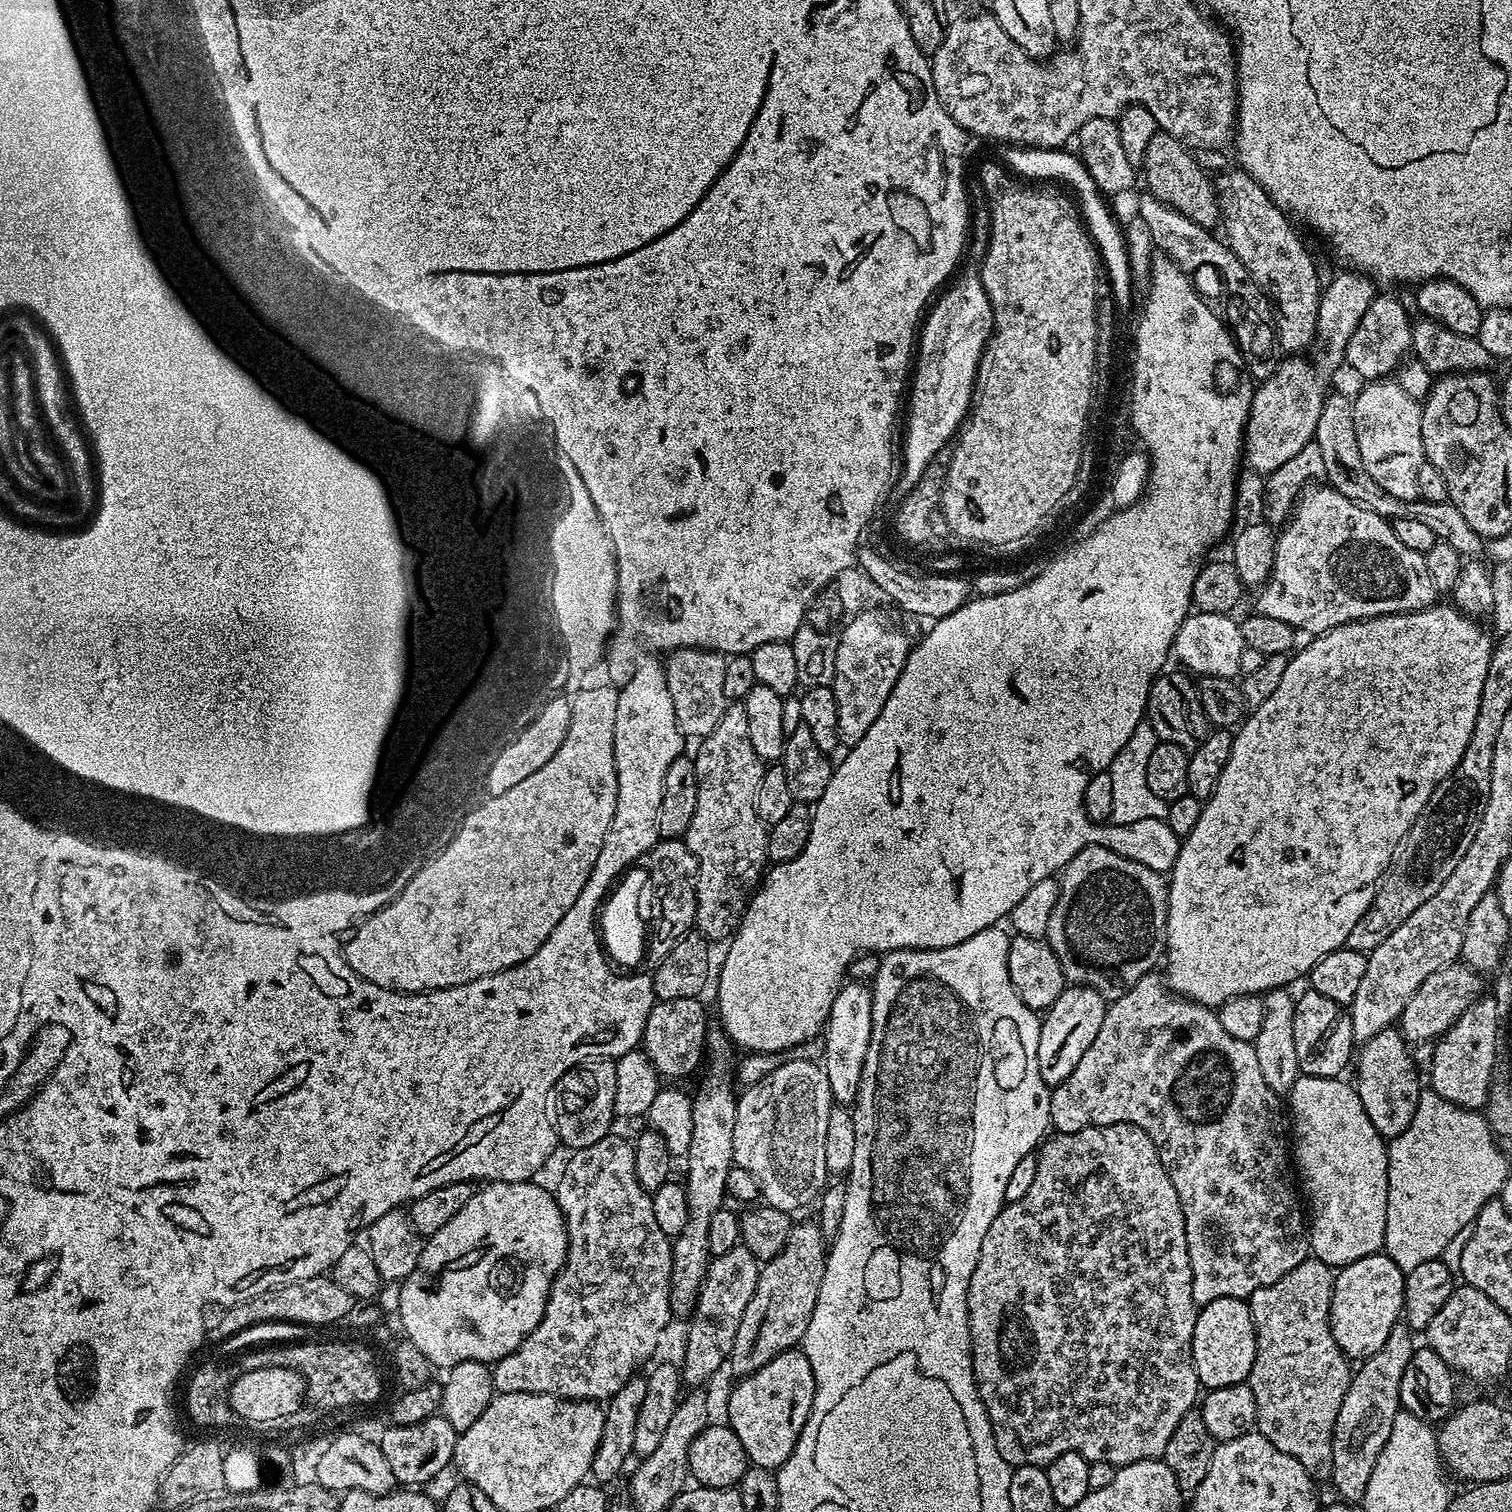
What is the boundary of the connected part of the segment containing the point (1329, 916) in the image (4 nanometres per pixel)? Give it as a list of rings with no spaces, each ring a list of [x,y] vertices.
[[[1437,602],[1430,608],[1423,608],[1420,612],[1395,612],[1389,616],[1375,616],[1369,620],[1355,620],[1349,624],[1331,628],[1328,632],[1313,635],[1309,639],[1312,641],[1304,649],[1301,647],[1289,659],[1286,674],[1282,674],[1282,682],[1278,682],[1278,690],[1274,690],[1274,694],[1270,694],[1270,698],[1266,698],[1266,702],[1262,702],[1262,706],[1251,709],[1250,715],[1239,725],[1238,731],[1232,737],[1230,762],[1226,762],[1226,770],[1222,770],[1222,778],[1218,778],[1218,786],[1212,791],[1211,796],[1204,801],[1202,818],[1198,818],[1194,830],[1190,830],[1190,834],[1183,837],[1178,850],[1178,858],[1167,877],[1166,964],[1168,960],[1168,972],[1166,971],[1166,983],[1173,992],[1176,992],[1179,996],[1185,996],[1187,1000],[1192,1000],[1195,1004],[1205,1004],[1208,1008],[1216,1010],[1219,1009],[1221,1004],[1235,996],[1254,996],[1268,992],[1272,988],[1288,988],[1292,986],[1295,980],[1303,981],[1307,977],[1308,971],[1318,962],[1322,962],[1322,958],[1326,958],[1326,954],[1347,945],[1350,930],[1354,930],[1354,926],[1358,926],[1362,914],[1366,914],[1370,902],[1376,897],[1377,887],[1384,873],[1388,871],[1398,849],[1403,845],[1408,831],[1412,829],[1413,822],[1419,818],[1422,810],[1427,806],[1430,794],[1434,794],[1436,787],[1451,774],[1454,766],[1458,766],[1458,762],[1466,750],[1466,742],[1470,742],[1470,734],[1474,734],[1474,722],[1478,718],[1478,710],[1482,702],[1482,686],[1486,686],[1486,670],[1490,670],[1494,640],[1493,637],[1488,637],[1487,630],[1480,625],[1483,623],[1477,622],[1473,617],[1461,612],[1459,608],[1451,603],[1448,604]]]

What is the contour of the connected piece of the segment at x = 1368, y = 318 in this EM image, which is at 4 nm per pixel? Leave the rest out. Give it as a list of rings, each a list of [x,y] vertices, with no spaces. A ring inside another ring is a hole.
[[[1377,295],[1366,314],[1362,314],[1362,322],[1358,322],[1358,330],[1354,330],[1354,336],[1346,346],[1344,359],[1347,367],[1352,367],[1364,382],[1380,382],[1391,377],[1388,375],[1403,362],[1404,355],[1409,355],[1412,325],[1407,310],[1394,297]]]

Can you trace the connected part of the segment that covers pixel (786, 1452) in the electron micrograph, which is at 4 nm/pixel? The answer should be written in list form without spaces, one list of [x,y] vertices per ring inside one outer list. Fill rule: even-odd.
[[[802,1350],[778,1354],[762,1370],[743,1377],[728,1396],[728,1427],[738,1434],[742,1450],[758,1468],[778,1469],[794,1450],[802,1430],[812,1413],[816,1379],[814,1370]]]

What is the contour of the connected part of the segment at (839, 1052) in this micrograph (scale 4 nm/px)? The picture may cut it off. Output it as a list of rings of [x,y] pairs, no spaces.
[[[867,983],[840,985],[834,998],[834,1006],[830,1006],[828,1022],[822,1029],[824,1036],[824,1060],[822,1067],[830,1082],[832,1099],[841,1107],[849,1107],[855,1103],[860,1089],[862,1066],[866,1062],[866,1050],[870,1050],[870,1034],[872,1033],[872,989]]]

